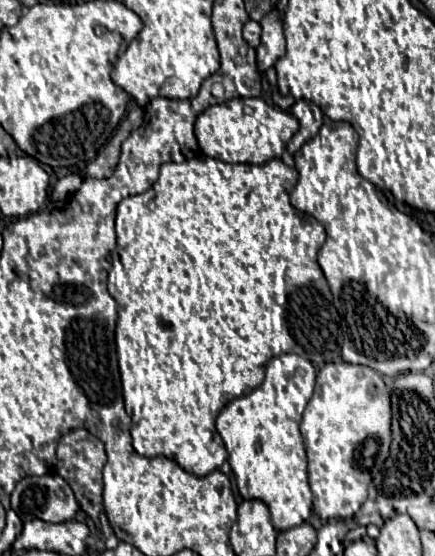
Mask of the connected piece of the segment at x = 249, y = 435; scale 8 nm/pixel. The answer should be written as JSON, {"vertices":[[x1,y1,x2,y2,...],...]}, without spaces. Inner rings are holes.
{"vertices":[[285,353,273,357,265,369,265,381,245,397,223,407,217,417,217,431,229,453,229,465,243,499,261,499,271,511,277,531,301,525,311,515,311,489,307,483,307,457,299,423,315,387,311,361]]}

